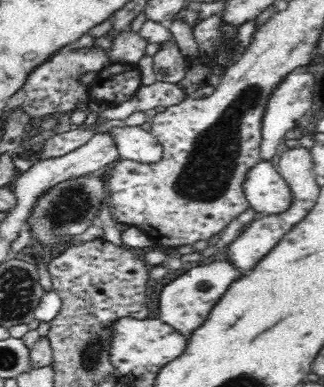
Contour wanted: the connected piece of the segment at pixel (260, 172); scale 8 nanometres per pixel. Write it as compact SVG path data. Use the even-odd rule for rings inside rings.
M260 160L247 174L242 190L255 212L279 215L292 204L288 183L270 160Z

